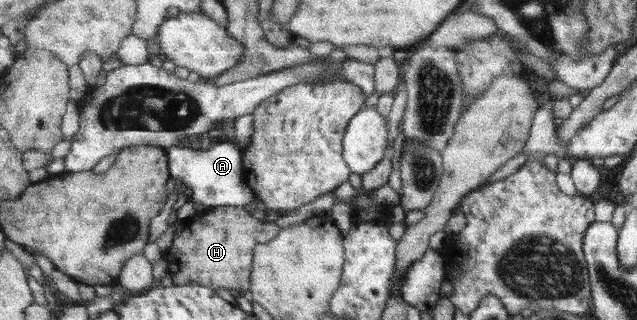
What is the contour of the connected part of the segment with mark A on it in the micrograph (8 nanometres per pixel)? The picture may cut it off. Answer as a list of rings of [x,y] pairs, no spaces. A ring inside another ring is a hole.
[[[218,142],[207,149],[189,147],[168,148],[170,173],[174,180],[179,179],[184,187],[192,190],[192,202],[207,207],[249,207],[258,203],[253,189],[245,181],[244,149],[232,142]]]

